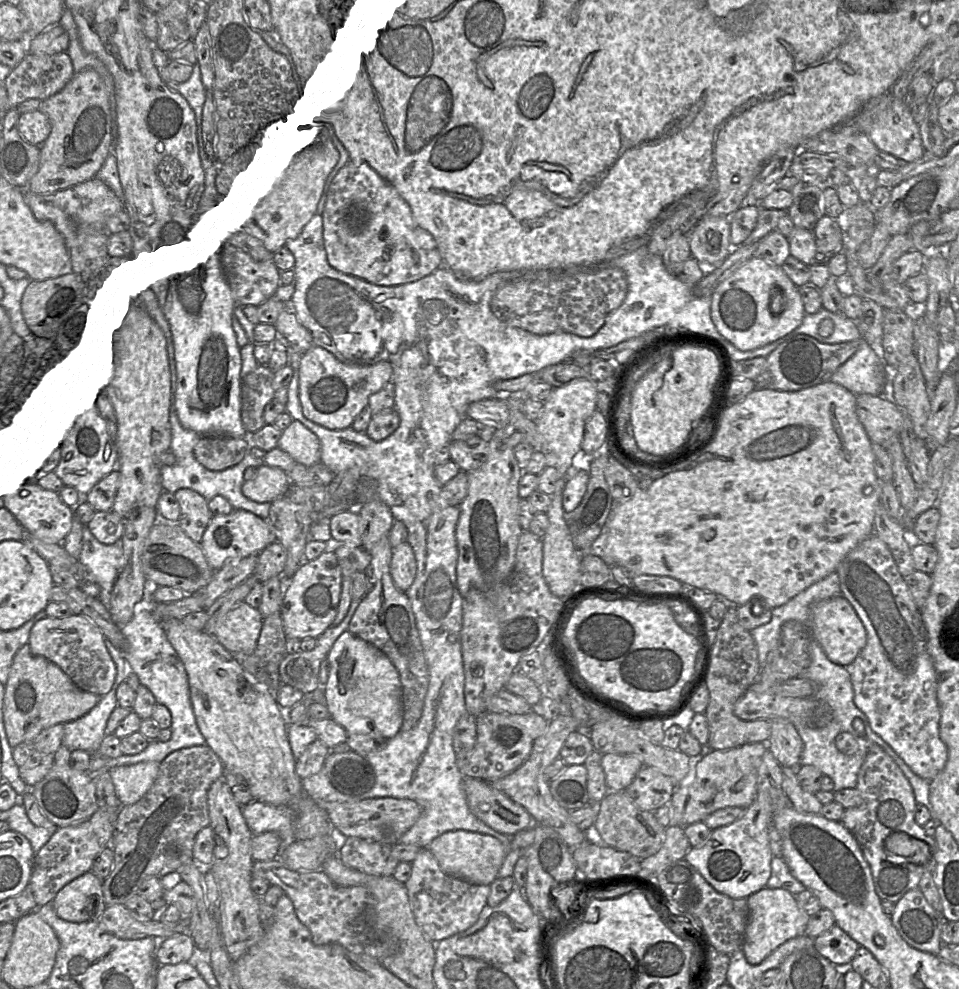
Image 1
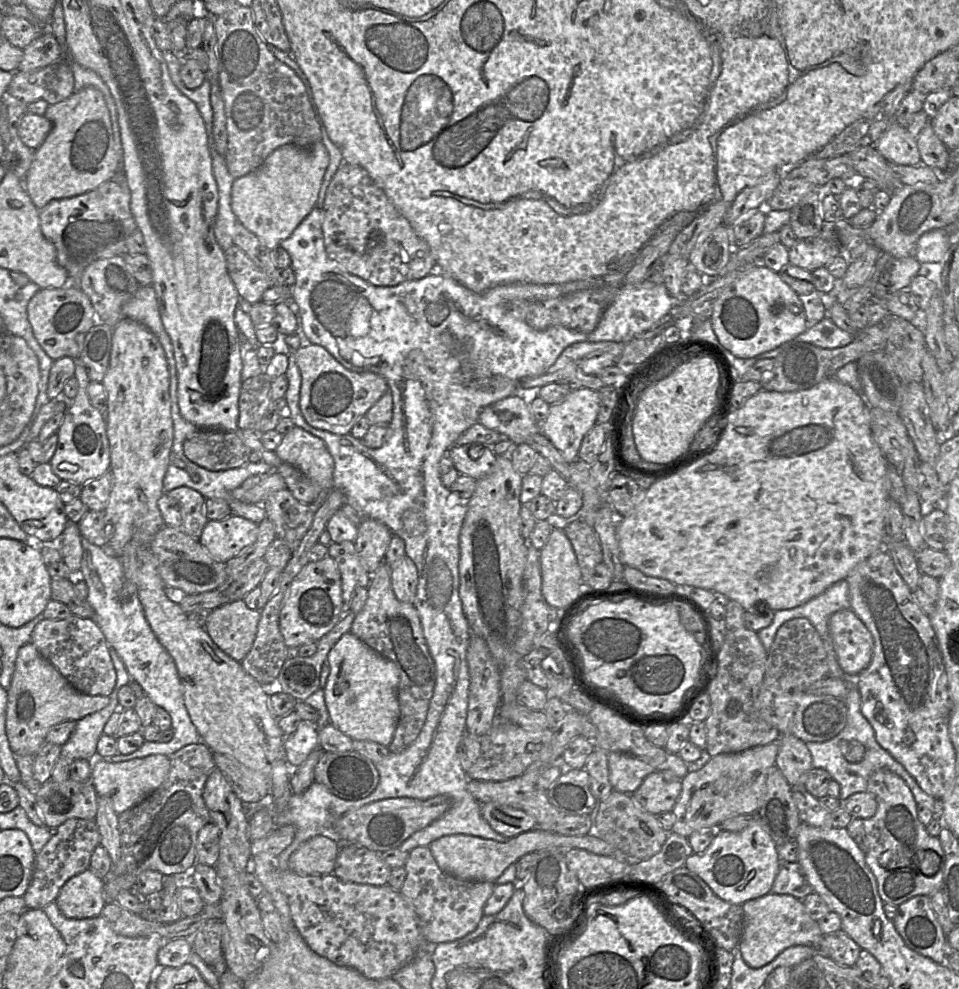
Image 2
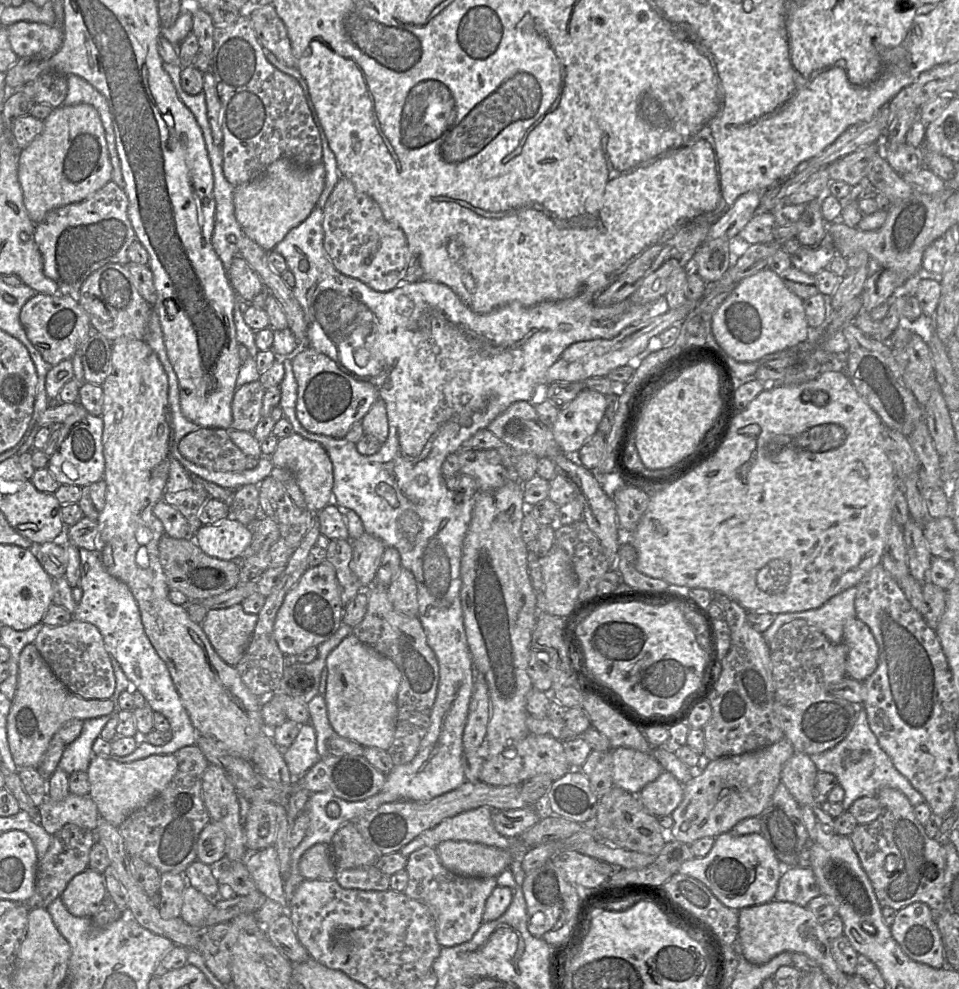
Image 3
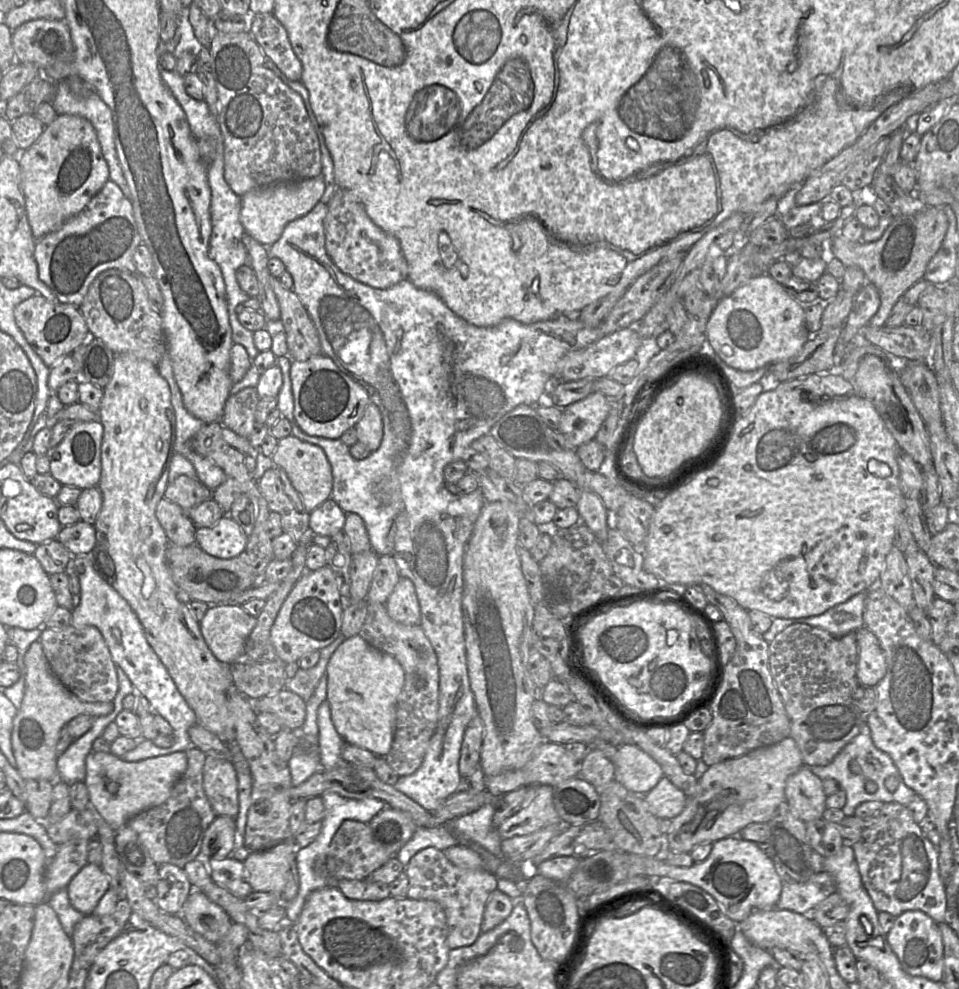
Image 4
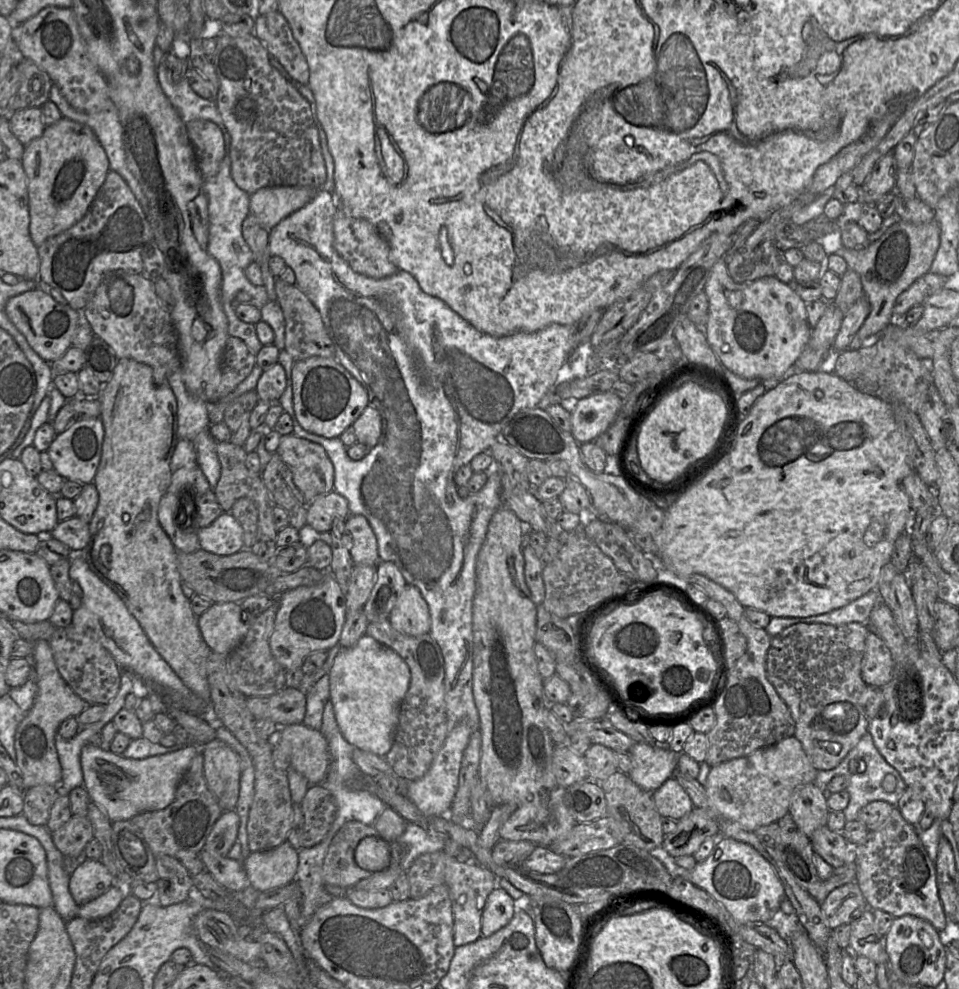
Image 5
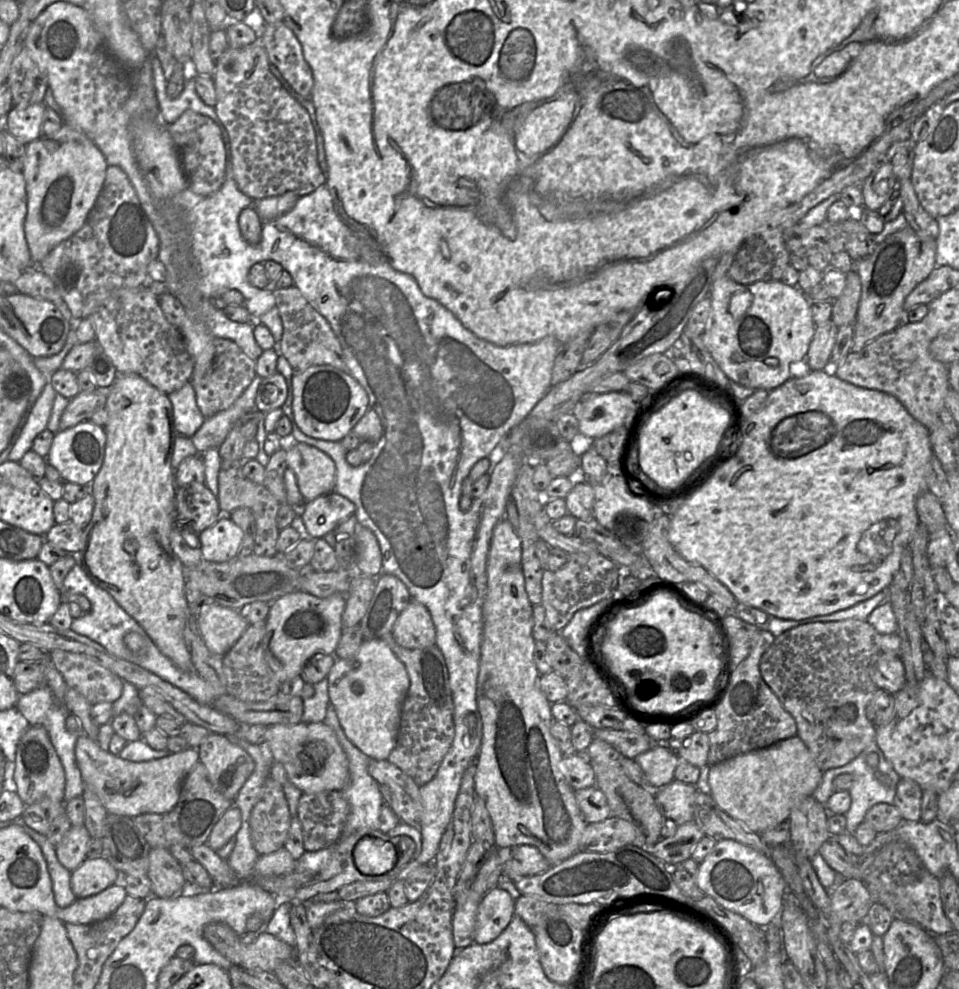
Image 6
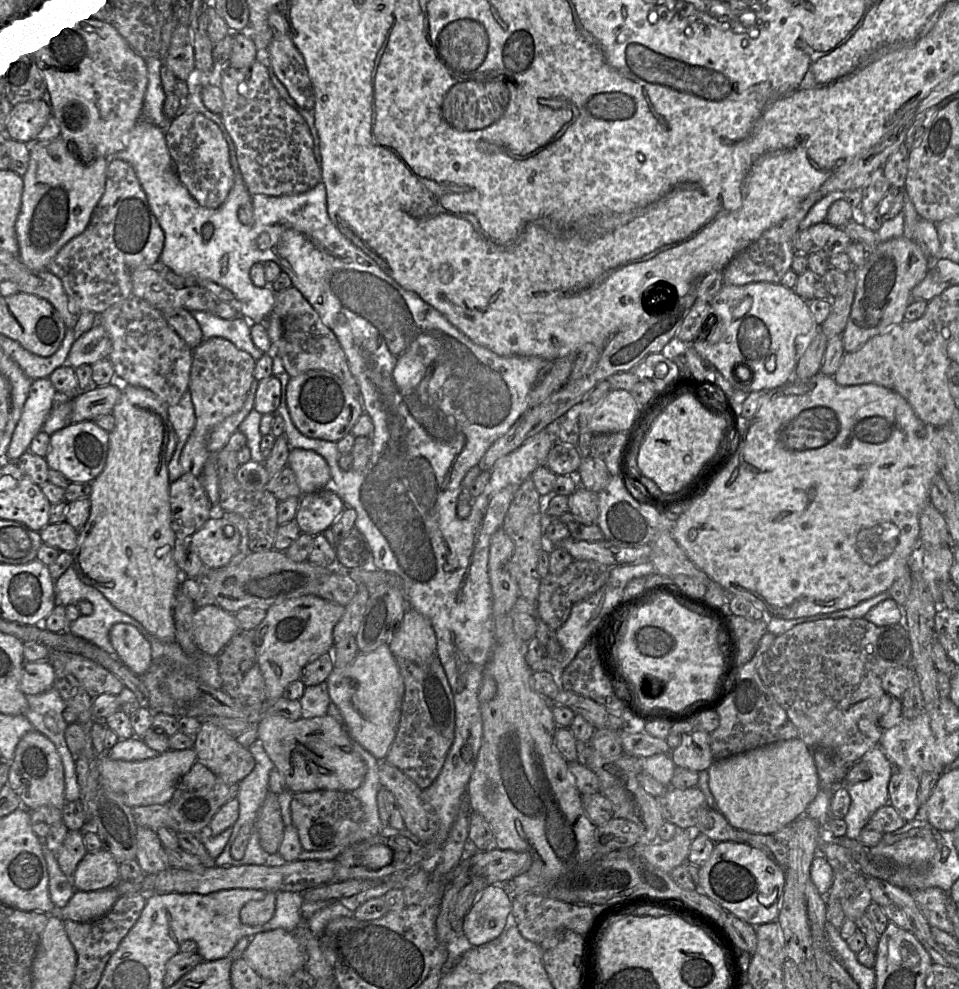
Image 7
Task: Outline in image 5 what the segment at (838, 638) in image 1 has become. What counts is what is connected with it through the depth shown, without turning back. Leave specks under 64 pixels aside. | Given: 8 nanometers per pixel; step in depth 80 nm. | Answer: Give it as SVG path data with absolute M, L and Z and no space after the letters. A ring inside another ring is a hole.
M869 631L865 642L861 676L869 687L882 688L893 677L894 661L884 641Z

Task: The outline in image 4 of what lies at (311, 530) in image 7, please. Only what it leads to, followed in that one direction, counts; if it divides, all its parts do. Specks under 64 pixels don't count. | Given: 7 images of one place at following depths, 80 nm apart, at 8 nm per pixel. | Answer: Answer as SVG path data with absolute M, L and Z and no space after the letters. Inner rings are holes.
M330 498L310 513L309 529L316 535L332 537L343 530L346 515L347 513Z

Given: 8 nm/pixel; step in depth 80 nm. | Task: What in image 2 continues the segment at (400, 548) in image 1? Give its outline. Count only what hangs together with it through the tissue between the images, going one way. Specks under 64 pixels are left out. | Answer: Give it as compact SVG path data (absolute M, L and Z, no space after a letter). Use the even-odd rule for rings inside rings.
M404 555L391 567L391 585L397 599L404 603L414 603L417 584L418 571L415 563Z

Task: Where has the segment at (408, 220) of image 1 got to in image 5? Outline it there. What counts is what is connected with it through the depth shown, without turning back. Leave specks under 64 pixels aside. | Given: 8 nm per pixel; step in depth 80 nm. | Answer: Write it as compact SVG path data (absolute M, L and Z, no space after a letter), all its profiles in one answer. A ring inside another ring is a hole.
M337 204L334 219L334 247L353 271L374 279L389 277L398 271L390 259L388 243L375 231L374 227L364 219L358 219L345 213Z

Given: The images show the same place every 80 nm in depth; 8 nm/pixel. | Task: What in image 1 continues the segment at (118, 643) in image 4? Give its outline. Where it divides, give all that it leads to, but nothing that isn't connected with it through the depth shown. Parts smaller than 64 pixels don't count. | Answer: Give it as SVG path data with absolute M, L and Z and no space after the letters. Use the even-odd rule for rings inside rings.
M84 525L78 561L85 568L85 580L98 585L100 590L98 599L109 611L111 591L124 565L121 539L114 544L102 544ZM149 597L144 598L135 605L132 619L121 626L120 630L126 640L121 653L128 669L137 675L141 685L150 690L156 703L164 705L171 714L171 738L167 742L150 741L148 746L136 755L122 755L117 758L92 755L92 770L94 774L109 771L117 766L129 766L141 762L161 763L174 751L206 745L205 738L197 726L191 705L189 682L185 667L167 639L159 621L153 617Z

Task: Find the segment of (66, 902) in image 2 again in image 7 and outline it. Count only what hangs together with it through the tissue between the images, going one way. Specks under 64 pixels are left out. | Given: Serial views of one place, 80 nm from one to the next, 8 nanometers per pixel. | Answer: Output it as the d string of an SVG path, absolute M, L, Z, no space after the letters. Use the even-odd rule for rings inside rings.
M106 850L88 853L71 877L75 890L96 891L113 887L120 880L119 864Z

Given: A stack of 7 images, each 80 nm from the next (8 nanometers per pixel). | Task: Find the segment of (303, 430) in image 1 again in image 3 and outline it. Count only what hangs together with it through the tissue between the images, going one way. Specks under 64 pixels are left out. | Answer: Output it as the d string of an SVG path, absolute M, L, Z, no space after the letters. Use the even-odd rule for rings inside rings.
M293 432L291 435L279 439L271 461L276 467L288 469L296 478L297 484L303 492L306 508L317 514L332 501L333 466L327 451L321 444L308 440Z

